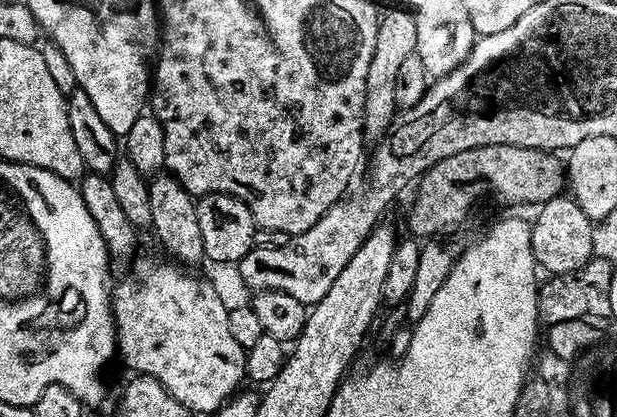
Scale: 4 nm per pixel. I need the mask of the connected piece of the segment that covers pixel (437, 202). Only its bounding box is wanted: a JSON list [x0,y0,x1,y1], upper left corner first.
[410,145,568,239]

